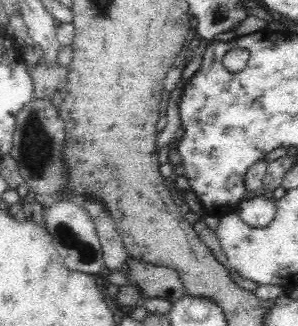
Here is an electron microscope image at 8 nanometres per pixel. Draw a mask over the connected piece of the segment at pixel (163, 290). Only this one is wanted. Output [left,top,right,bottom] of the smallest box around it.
[125,255,186,302]

